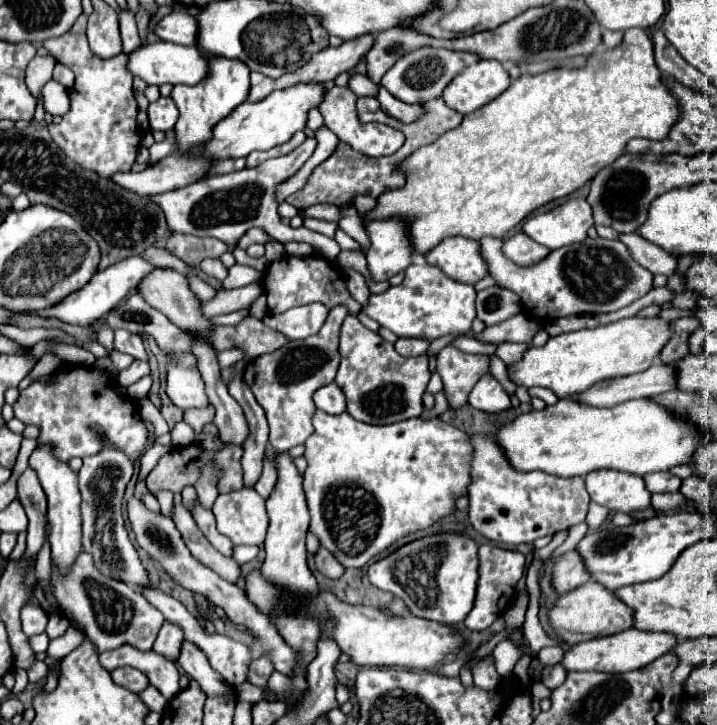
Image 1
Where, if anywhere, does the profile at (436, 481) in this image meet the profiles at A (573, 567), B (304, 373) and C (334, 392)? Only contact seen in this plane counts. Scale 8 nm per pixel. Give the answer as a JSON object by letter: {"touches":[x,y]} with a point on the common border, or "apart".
{"A":"apart","B":{"touches":[312,427]},"C":{"touches":[329,413]}}

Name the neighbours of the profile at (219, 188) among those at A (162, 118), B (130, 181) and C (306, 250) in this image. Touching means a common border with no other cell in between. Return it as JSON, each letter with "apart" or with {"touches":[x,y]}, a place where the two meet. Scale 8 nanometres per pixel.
{"A":"apart","B":{"touches":[174,188]},"C":{"touches":[300,241]}}

